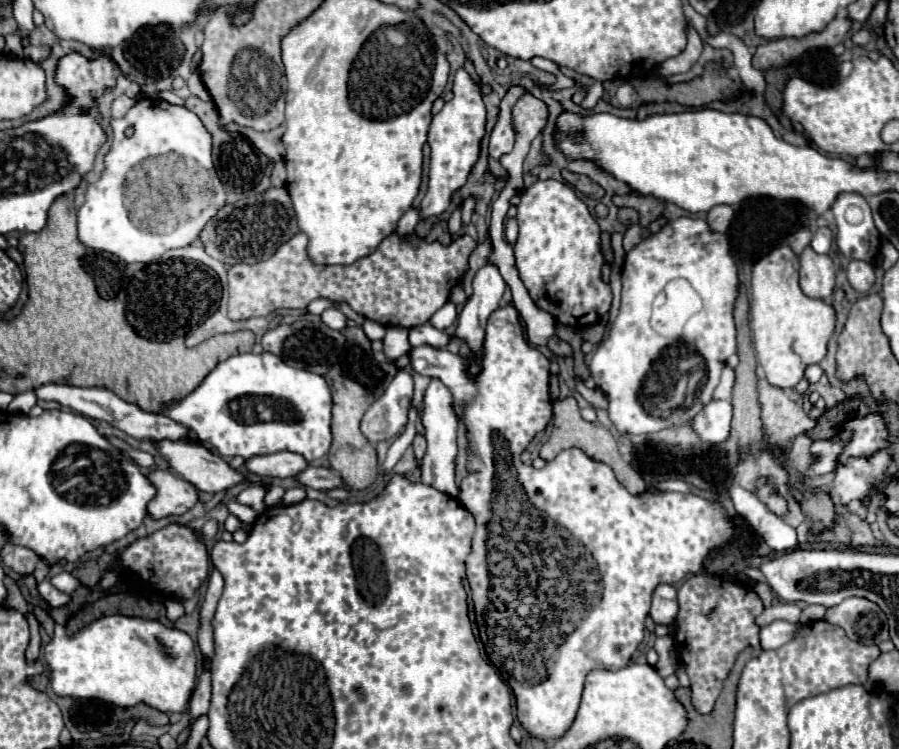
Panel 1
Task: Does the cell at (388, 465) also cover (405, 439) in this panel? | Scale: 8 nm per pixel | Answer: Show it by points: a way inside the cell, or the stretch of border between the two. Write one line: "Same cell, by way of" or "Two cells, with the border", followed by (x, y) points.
Same cell, by way of (395, 452)

